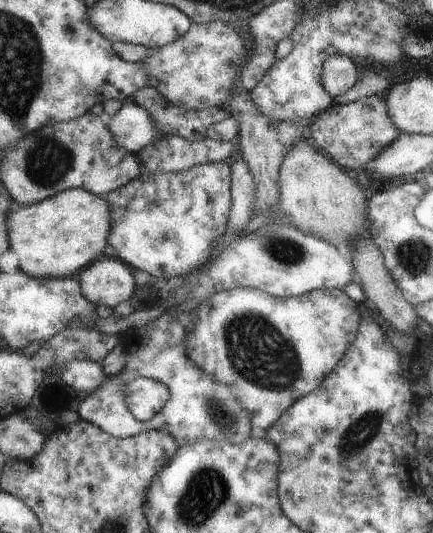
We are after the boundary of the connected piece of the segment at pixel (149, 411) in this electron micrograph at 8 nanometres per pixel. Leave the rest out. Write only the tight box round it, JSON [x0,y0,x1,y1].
[122,377,169,423]

